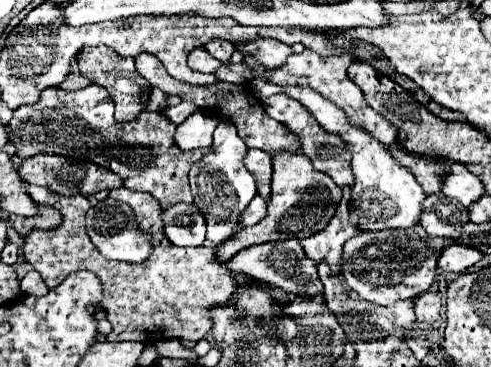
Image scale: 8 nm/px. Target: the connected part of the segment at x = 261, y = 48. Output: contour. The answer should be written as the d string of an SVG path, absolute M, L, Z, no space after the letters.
M263 37L247 41L247 43L237 43L237 51L251 55L265 69L283 67L285 59L293 53L289 45L285 45L277 39L263 39Z

